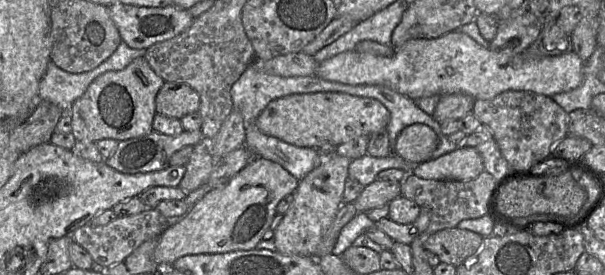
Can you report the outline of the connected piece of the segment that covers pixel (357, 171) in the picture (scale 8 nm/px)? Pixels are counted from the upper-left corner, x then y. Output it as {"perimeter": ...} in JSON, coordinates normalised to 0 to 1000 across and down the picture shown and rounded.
{"perimeter":[[[608,560],[580,582],[575,611],[575,651],[592,658],[600,680],[623,651],[628,622],[636,615],[663,615],[679,629],[688,596],[669,585],[660,564],[638,571],[615,571]]]}

